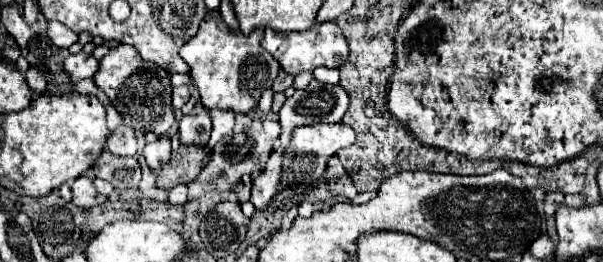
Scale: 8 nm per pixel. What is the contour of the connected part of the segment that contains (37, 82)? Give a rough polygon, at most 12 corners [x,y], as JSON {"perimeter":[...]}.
{"perimeter":[[30,66],[26,76],[34,92],[46,90],[46,74]]}

